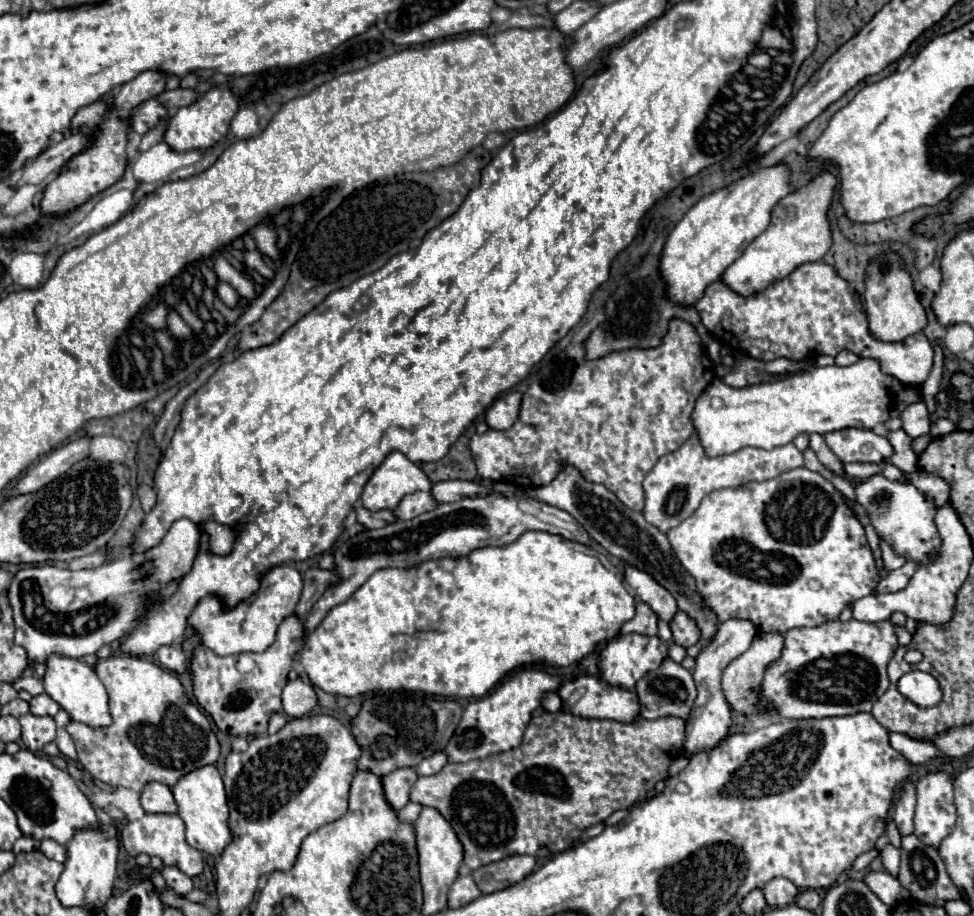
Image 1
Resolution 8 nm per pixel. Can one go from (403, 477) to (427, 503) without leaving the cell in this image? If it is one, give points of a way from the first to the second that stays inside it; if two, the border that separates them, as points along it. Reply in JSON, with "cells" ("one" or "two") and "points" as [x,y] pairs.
{"cells":"two","points":[[392,509],[396,508],[397,504],[399,504],[399,502],[407,494],[413,494],[413,492],[420,491],[430,491]]}

